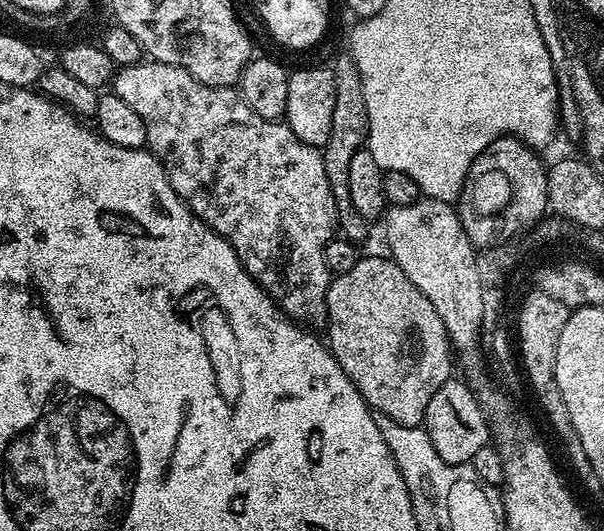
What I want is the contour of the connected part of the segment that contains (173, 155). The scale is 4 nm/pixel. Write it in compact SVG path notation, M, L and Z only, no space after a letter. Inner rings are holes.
M141 60L132 66L121 66L115 71L110 86L114 93L122 96L122 100L126 100L126 104L130 104L130 108L134 108L134 112L138 112L138 116L142 116L142 124L146 124L146 136L148 137L147 149L164 166L174 192L188 205L189 210L197 214L211 230L218 232L218 236L222 236L231 244L242 268L246 268L248 275L275 300L277 306L293 322L303 324L308 328L323 327L328 320L326 296L330 281L326 268L326 246L338 230L336 205L334 196L330 192L330 180L326 180L323 153L317 147L298 140L298 136L294 136L294 132L283 121L271 122L258 116L258 112L251 110L235 89L202 84L193 74L186 72L180 66L171 66L169 62Z

